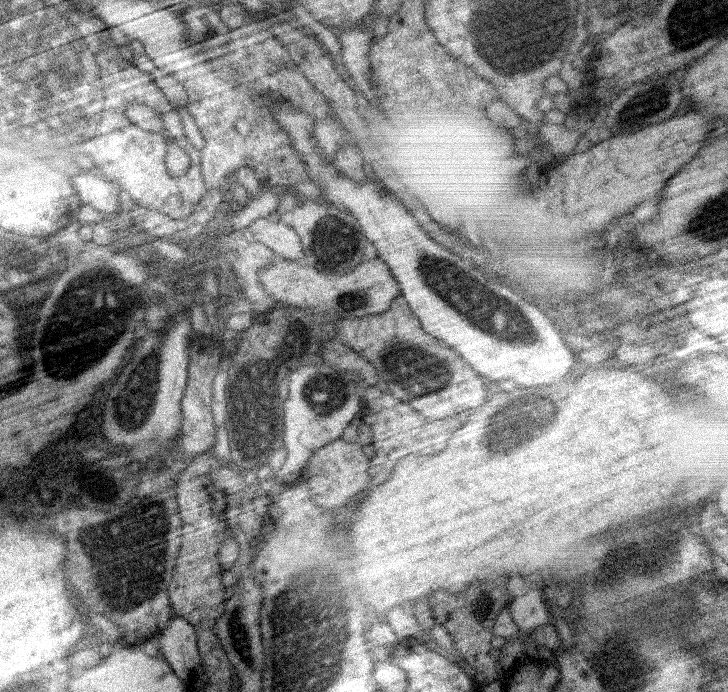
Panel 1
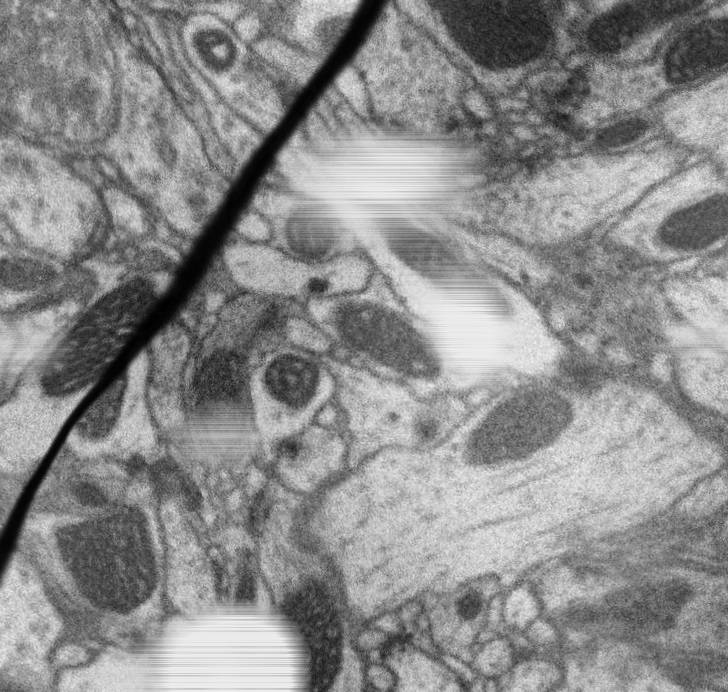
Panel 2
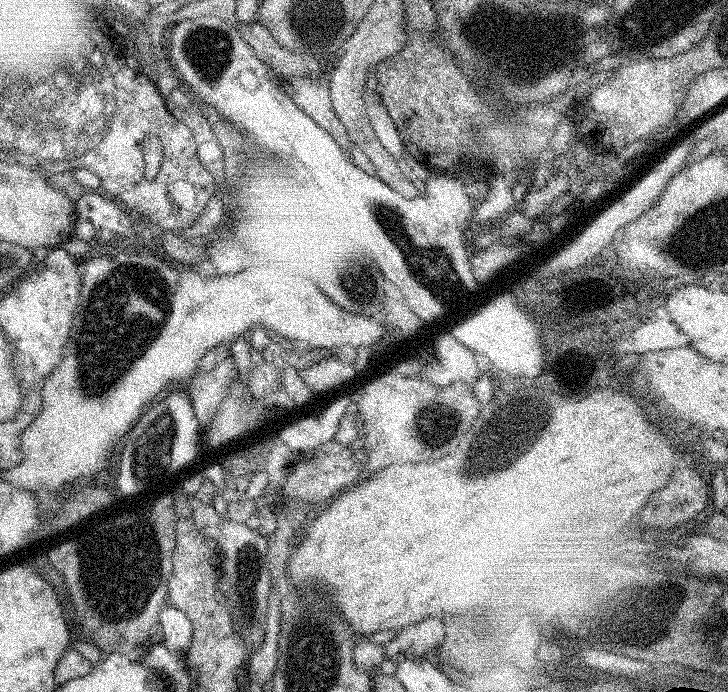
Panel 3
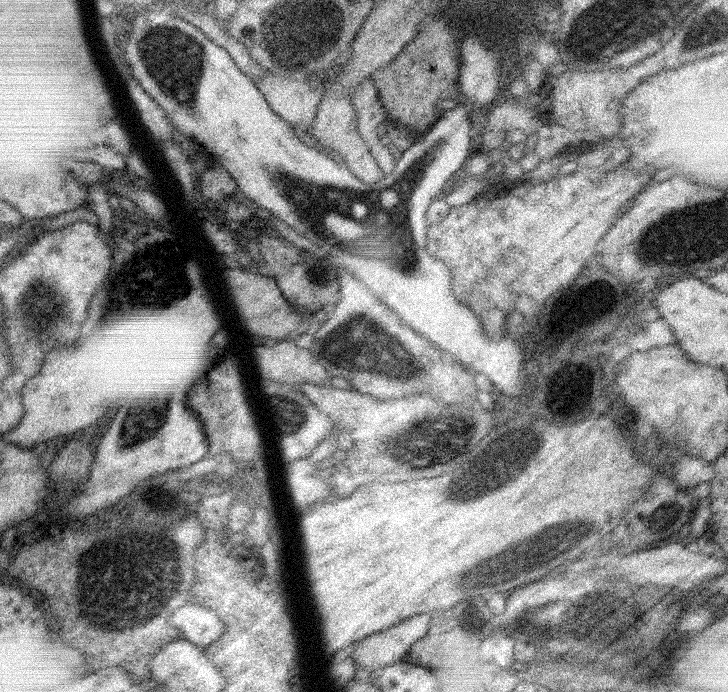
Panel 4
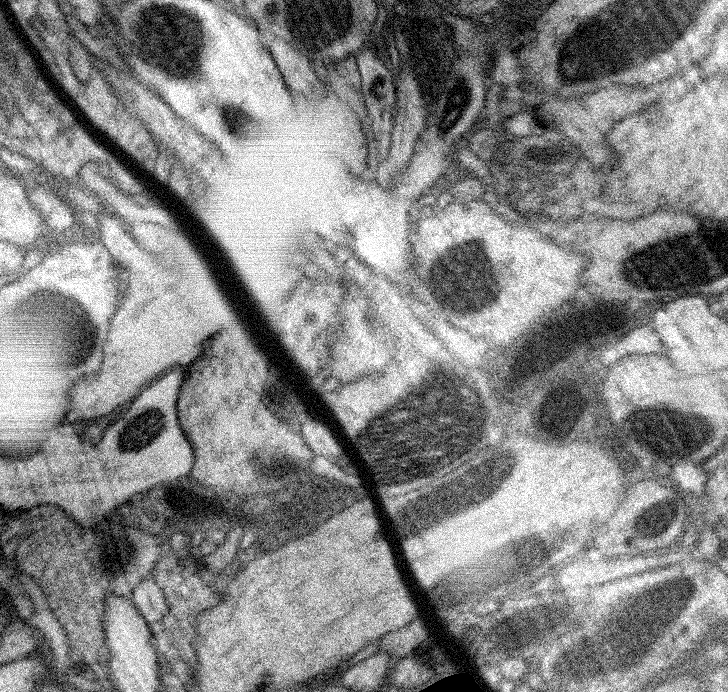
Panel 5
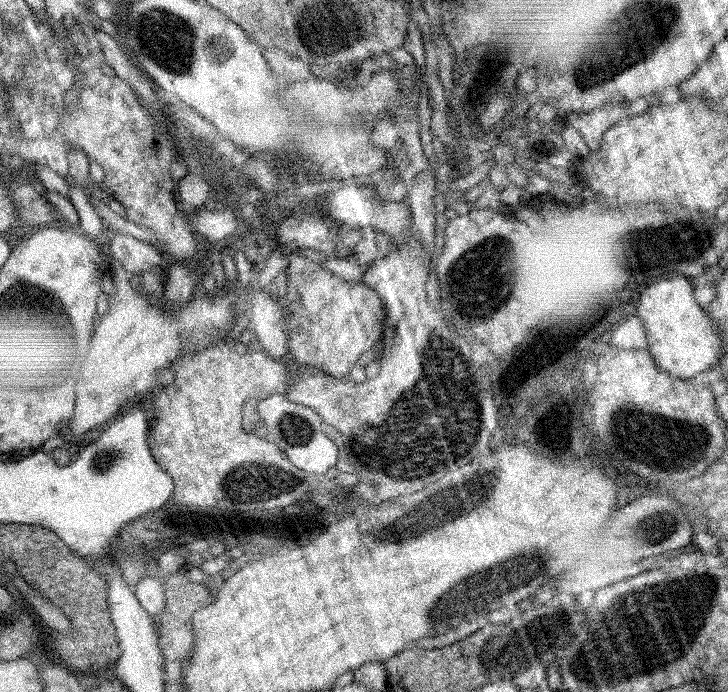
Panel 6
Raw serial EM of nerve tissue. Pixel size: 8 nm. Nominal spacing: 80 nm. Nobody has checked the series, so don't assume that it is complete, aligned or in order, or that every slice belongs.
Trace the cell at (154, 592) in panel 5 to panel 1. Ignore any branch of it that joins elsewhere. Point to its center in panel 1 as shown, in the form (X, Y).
(178, 642)

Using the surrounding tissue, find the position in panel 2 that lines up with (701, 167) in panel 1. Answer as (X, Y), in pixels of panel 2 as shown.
(685, 178)

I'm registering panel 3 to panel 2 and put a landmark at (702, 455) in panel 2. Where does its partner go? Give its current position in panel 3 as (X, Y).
(674, 447)

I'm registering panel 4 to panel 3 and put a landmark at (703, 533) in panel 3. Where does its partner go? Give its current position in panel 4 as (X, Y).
(685, 543)

